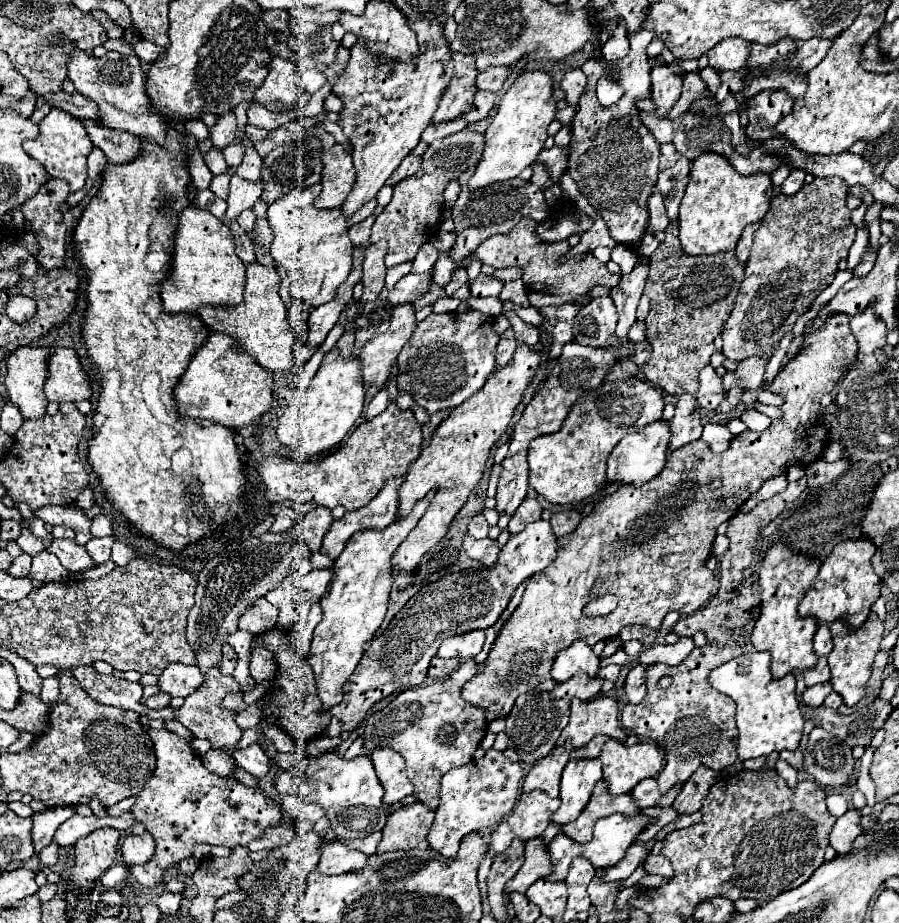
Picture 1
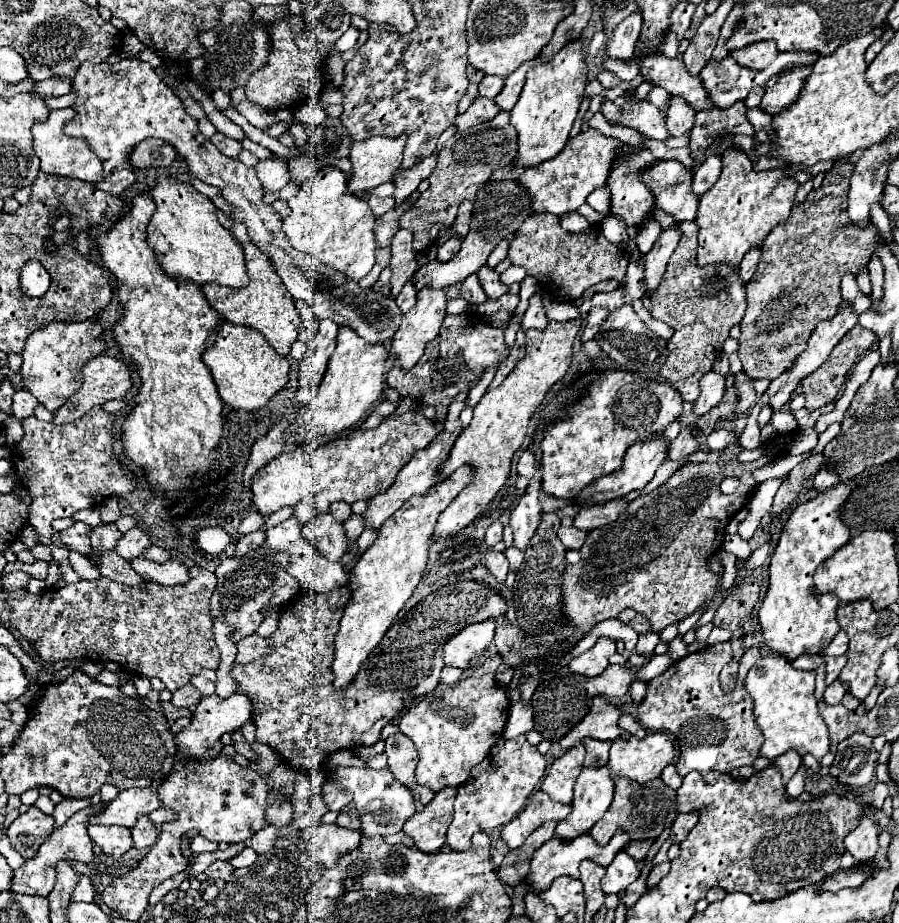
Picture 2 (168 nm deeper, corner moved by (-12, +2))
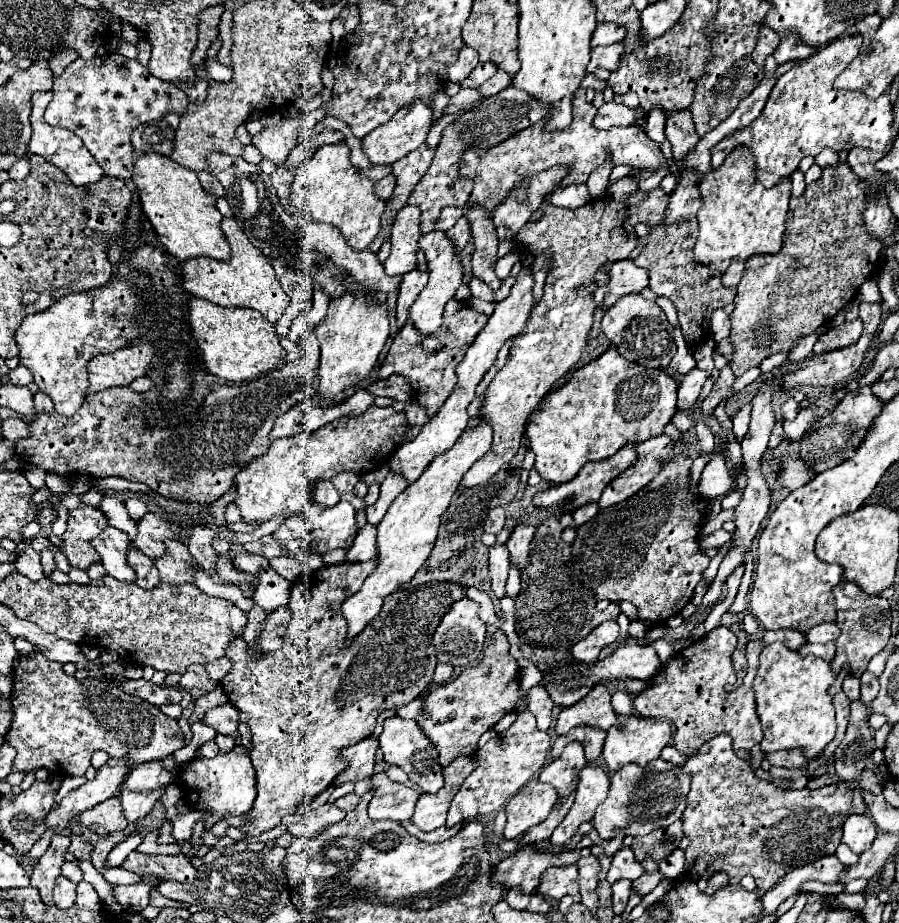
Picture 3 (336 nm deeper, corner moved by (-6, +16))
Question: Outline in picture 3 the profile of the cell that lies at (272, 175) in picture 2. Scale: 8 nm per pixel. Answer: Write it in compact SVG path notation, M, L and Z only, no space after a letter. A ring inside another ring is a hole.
M323 106L313 112L305 112L301 118L283 118L281 126L275 128L263 128L259 134L253 136L251 144L261 152L265 160L271 160L273 164L285 164L291 148L295 146L301 128L313 128L319 118L325 116Z

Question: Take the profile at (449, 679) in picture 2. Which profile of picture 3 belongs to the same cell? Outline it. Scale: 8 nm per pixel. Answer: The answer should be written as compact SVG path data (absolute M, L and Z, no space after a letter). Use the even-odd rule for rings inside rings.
M437 664L433 682L435 684L443 684L443 682L447 682L451 678L451 674L453 674L453 666L451 664Z

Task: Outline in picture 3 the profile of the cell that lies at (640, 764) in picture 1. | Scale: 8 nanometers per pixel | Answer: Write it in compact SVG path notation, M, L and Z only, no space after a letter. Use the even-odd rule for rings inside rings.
M619 716L617 726L607 732L607 740L603 746L603 758L607 762L607 768L611 772L619 770L621 766L635 762L639 766L645 766L647 762L659 758L661 750L671 740L671 724L665 720L653 720L653 718L637 718L637 716Z

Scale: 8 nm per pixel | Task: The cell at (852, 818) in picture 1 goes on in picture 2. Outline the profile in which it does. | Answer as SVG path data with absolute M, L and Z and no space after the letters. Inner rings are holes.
M865 816L861 824L845 836L845 848L857 862L869 862L875 858L877 852L877 836L879 836L879 826L873 822L871 816Z

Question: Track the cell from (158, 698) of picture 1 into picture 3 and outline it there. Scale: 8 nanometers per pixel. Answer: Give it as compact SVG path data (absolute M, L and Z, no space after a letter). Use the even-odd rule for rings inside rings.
M191 666L191 668L187 668L187 672L185 672L185 674L181 676L181 680L179 680L179 686L181 686L183 690L199 688L199 690L209 692L209 690L215 688L215 684L219 684L219 682L209 680L203 666Z

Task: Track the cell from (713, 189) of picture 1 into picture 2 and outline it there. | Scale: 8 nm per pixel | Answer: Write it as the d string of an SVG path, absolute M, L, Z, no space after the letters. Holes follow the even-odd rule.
M727 150L723 156L723 172L717 184L701 196L695 224L699 226L697 264L729 264L739 266L751 248L761 248L767 234L789 218L799 182L781 168L755 172L751 160L741 150Z

